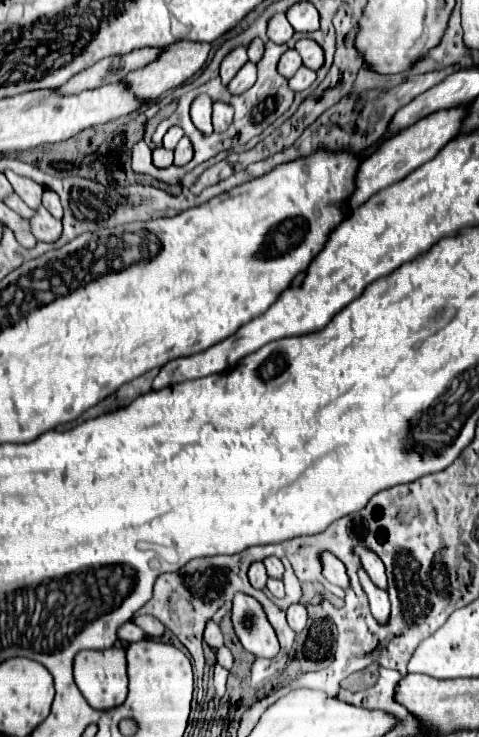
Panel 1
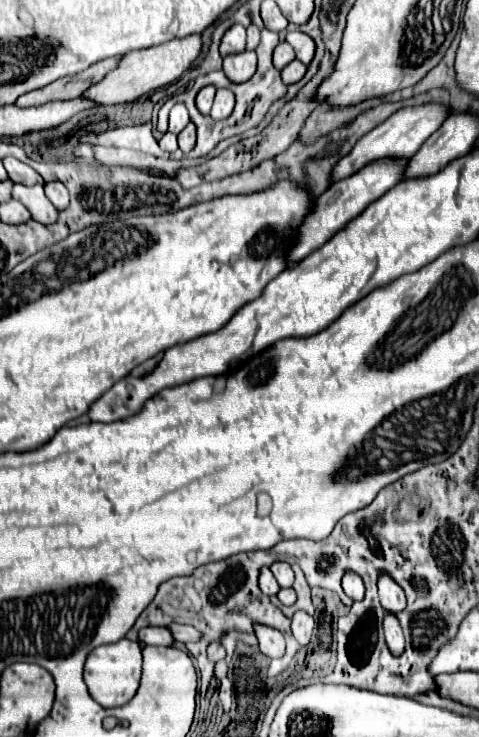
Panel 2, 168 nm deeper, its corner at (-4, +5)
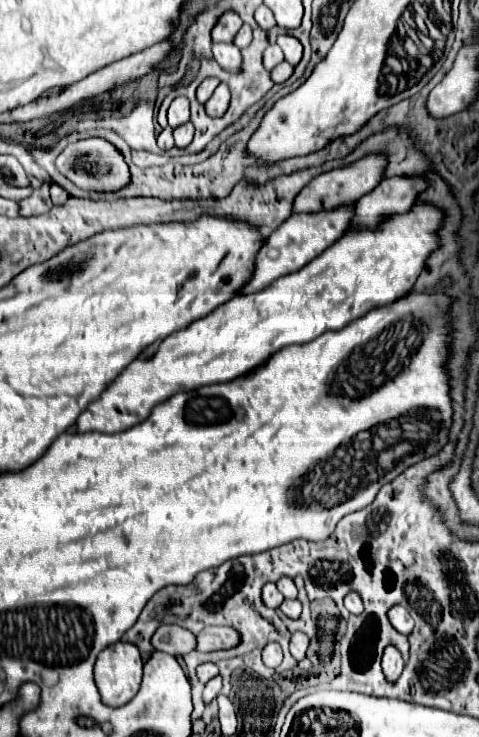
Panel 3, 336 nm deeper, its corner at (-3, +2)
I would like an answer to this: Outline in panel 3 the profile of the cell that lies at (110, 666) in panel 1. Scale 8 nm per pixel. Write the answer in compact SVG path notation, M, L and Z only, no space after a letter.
M115 642L95 662L95 684L107 706L127 704L139 690L143 660L135 644Z

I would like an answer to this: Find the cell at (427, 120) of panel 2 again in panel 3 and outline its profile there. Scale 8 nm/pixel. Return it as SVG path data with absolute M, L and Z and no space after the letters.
M377 152L377 154L367 154L365 158L353 162L345 168L335 168L335 170L319 174L317 178L311 180L311 184L307 184L299 192L299 196L295 198L295 210L293 212L315 212L315 210L327 210L327 208L331 210L331 206L339 206L343 202L357 202L363 194L373 190L383 180L387 164L389 164L387 154Z

